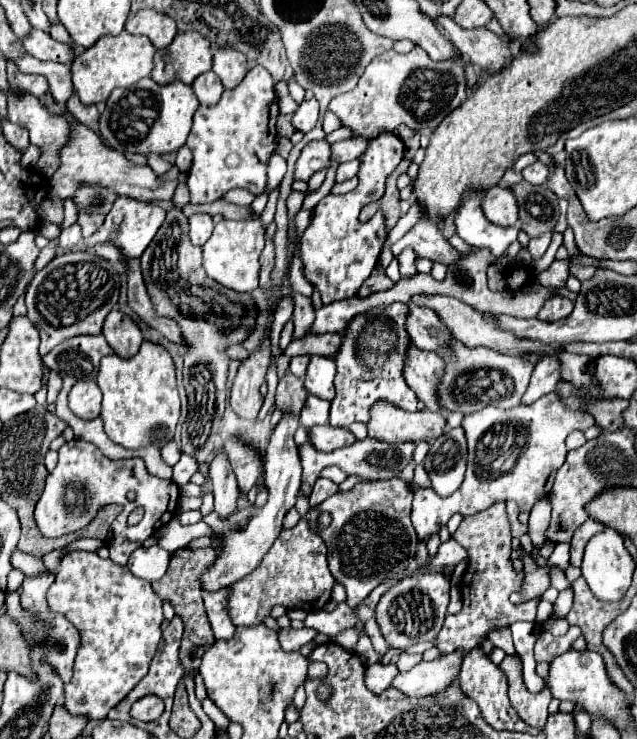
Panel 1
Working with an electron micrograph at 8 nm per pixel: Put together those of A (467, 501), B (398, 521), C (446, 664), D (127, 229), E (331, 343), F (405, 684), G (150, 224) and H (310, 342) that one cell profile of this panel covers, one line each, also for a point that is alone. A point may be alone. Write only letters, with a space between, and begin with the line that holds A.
A
B
C F
D G
E H

